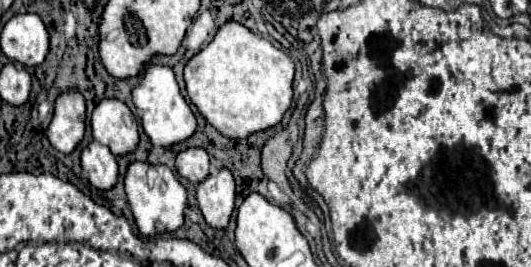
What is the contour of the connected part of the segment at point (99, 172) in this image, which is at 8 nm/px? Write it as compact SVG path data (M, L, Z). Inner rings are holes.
M98 141L88 143L80 153L80 163L88 175L88 181L96 189L106 191L106 189L112 189L116 185L118 165L116 165L116 159L108 147L100 145Z

